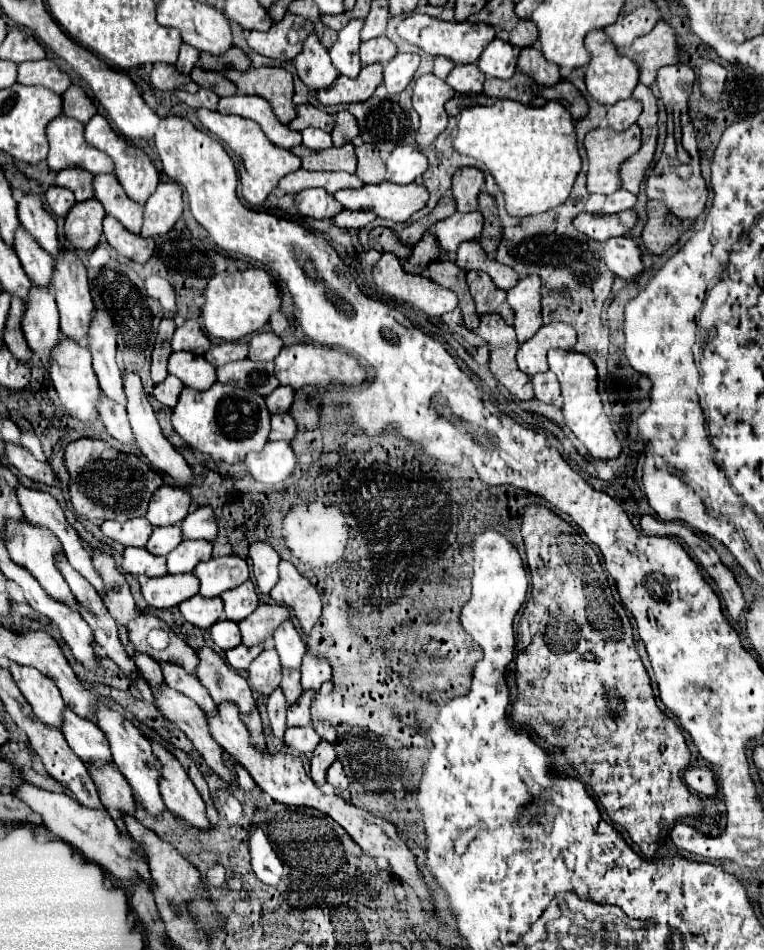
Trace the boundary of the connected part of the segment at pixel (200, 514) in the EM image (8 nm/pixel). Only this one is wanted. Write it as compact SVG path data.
M197 507L181 521L181 531L185 539L203 539L215 541L217 537L217 521L211 507Z

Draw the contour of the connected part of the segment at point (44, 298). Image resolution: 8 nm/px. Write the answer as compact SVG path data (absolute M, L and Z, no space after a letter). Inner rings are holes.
M31 287L31 307L25 309L23 333L33 353L41 357L45 369L51 367L51 353L59 345L59 311L51 291L39 291Z

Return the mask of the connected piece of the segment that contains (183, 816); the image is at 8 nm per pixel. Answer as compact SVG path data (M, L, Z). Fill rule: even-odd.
M153 743L153 751L157 759L163 763L159 789L161 789L167 809L173 813L175 819L185 821L187 825L203 833L209 831L211 825L205 813L205 803L201 795L197 793L195 785L191 783L191 779L187 777L181 763L159 743Z

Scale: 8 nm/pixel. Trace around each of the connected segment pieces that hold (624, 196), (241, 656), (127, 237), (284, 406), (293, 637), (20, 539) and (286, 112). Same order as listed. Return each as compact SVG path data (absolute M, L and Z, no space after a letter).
M619 189L619 191L615 191L613 195L607 197L607 201L605 201L605 205L603 205L603 213L605 213L605 215L613 215L613 213L619 213L619 211L633 209L635 201L637 201L635 195L631 195L629 191Z
M235 647L231 651L227 651L227 663L233 667L233 669L247 669L251 665L251 661L261 653L263 647Z
M105 217L103 219L103 233L107 243L123 257L135 261L135 263L145 263L151 253L153 253L153 239L143 239L141 235L133 235L129 233L119 221L115 221L113 217Z
M277 387L273 393L269 393L265 397L269 413L285 413L285 411L289 411L289 407L293 403L293 395L295 395L295 391L291 387Z
M291 621L283 623L283 627L279 627L275 631L273 641L275 641L275 651L281 657L281 665L287 669L299 669L307 649L305 649L301 635L297 633L297 629L293 627Z
M27 525L27 527L23 527L23 535L15 535L15 539L11 539L11 547L7 547L7 551L9 551L11 561L21 565L23 569L27 569L39 581L39 585L47 591L49 597L53 597L55 601L59 601L59 603L63 603L63 605L67 605L71 609L77 607L75 595L71 593L67 581L63 579L63 575L59 573L59 569L55 565L55 555L61 553L63 549L59 547L59 541L49 531Z
M261 67L261 69L249 69L249 71L235 71L227 69L223 73L229 81L237 85L239 93L251 93L267 99L273 107L275 117L281 123L289 123L295 119L295 105L293 105L293 77L285 69L273 69L273 67Z

